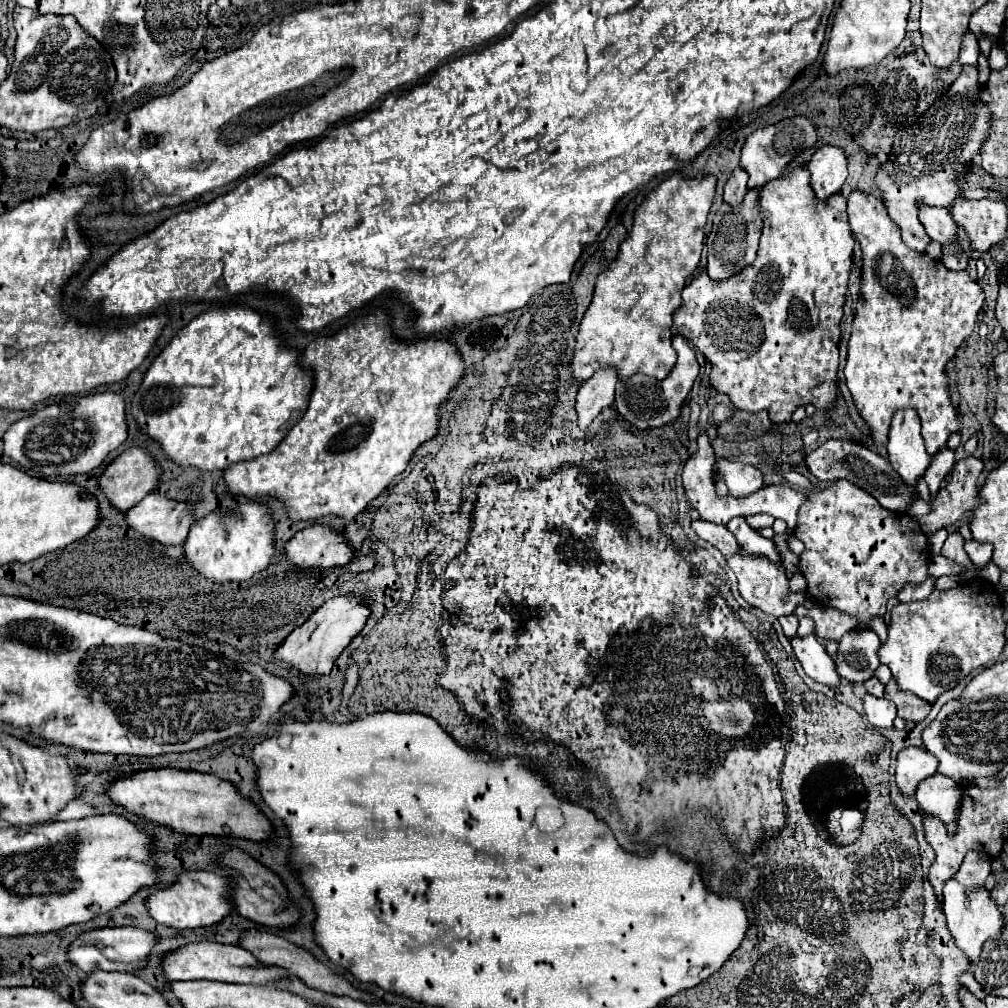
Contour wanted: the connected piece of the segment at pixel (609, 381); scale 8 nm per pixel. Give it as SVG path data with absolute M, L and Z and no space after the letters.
M599 369L591 379L587 379L577 395L577 417L579 429L587 429L591 421L613 403L617 383L617 369Z

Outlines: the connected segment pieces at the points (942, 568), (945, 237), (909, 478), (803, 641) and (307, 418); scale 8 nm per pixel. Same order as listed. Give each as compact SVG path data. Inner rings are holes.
M933 555L931 561L929 561L929 575L931 577L943 577L943 575L953 575L953 573L961 573L963 569L951 561L951 559L945 559L943 555Z
M919 203L917 207L919 207L919 221L931 239L935 239L943 245L949 245L957 239L957 235L955 235L957 225L955 225L955 221L947 209L929 207L923 203Z
M899 409L899 411L893 413L891 427L889 427L887 451L889 451L891 465L903 477L903 481L907 485L915 485L917 483L917 475L923 475L925 469L929 467L929 455L925 451L923 437L921 437L921 421L919 421L919 415L915 413L915 409Z
M797 635L789 641L791 641L791 647L793 647L793 655L797 657L803 671L809 677L813 677L819 683L827 683L827 685L839 683L833 659L827 655L823 643L819 643L815 635L807 635L807 637Z
M377 309L375 313L369 313L369 315L363 315L363 317L353 319L349 325L341 327L333 335L317 337L303 351L301 363L305 367L311 367L313 373L315 373L313 393L311 393L309 407L307 407L303 419L289 431L289 435L271 453L267 453L263 457L255 457L255 461L239 461L239 465L231 465L231 469L225 469L225 483L227 483L227 487L229 487L229 491L233 495L245 495L249 499L267 497L269 495L269 497L277 497L277 499L285 501L285 505L289 509L289 517L293 521L309 521L309 519L319 521L321 517L327 517L327 515L337 515L337 517L343 517L343 519L353 519L375 497L379 497L397 475L401 475L407 469L407 465L409 465L409 461L411 461L411 457L413 457L413 453L415 453L417 447L421 447L423 443L427 443L427 441L431 441L431 439L437 437L437 433L439 433L439 419L441 419L441 405L451 399L451 391L463 379L463 375L465 375L465 361L459 355L457 347L451 341L447 341L447 339L421 337L421 339L415 339L411 343L399 339L393 333L393 329L391 329L389 315L385 311L381 311L381 309Z

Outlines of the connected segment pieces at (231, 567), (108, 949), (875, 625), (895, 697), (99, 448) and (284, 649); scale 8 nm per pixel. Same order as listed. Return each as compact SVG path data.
M247 501L225 515L213 513L211 517L203 517L203 521L197 521L189 531L185 557L203 577L217 583L245 581L253 577L275 557L275 523L269 507L265 503Z
M105 927L105 929L95 929L95 931L79 935L77 941L71 943L67 955L85 973L93 973L95 969L137 973L139 969L145 969L147 959L151 955L157 939L159 939L157 933L137 929L137 927L119 927L119 929Z
M882 616L873 618L869 624L869 627L878 635L881 643L886 641L888 635L888 627L885 624L884 618Z
M895 679L885 685L885 699L897 705L897 715L905 721L923 721L931 711L931 705L927 701L915 697L913 693L901 691Z
M113 391L85 395L67 405L47 405L41 411L13 423L3 437L5 455L35 477L91 473L113 449L125 443L125 439L125 399Z
M341 595L335 599L329 599L311 615L311 619L307 619L283 641L283 645L275 651L275 659L289 663L291 667L299 669L305 675L329 675L335 659L351 643L351 639L359 635L361 629L365 627L369 613L371 611L363 601L363 597Z

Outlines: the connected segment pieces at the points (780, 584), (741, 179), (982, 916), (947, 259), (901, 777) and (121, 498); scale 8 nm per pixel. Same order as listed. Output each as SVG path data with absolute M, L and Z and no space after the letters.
M735 553L731 557L727 557L727 565L733 569L733 573L737 575L737 583L739 583L739 593L741 597L751 603L753 607L759 607L763 613L781 617L781 615L789 615L795 611L795 607L800 604L806 605L808 608L814 607L815 603L811 597L805 593L793 593L789 587L789 577L787 573L773 563L771 559L763 557L763 555L743 555L743 553Z
M735 167L729 181L725 183L725 195L723 201L727 201L729 205L739 205L747 193L747 171L743 171L741 167Z
M955 879L947 881L943 885L943 913L947 917L947 927L951 935L955 937L957 947L965 951L965 955L973 961L973 965L979 961L979 953L983 943L989 937L997 937L1003 927L1003 915L995 901L991 899L991 893L985 885L981 887L961 887Z
M943 255L941 262L951 271L965 270L970 258L961 258L961 255Z
M907 747L896 760L895 777L903 795L913 795L919 781L937 771L937 757L931 757L923 747Z
M143 447L123 451L101 475L107 499L121 511L131 509L159 483L159 465Z

